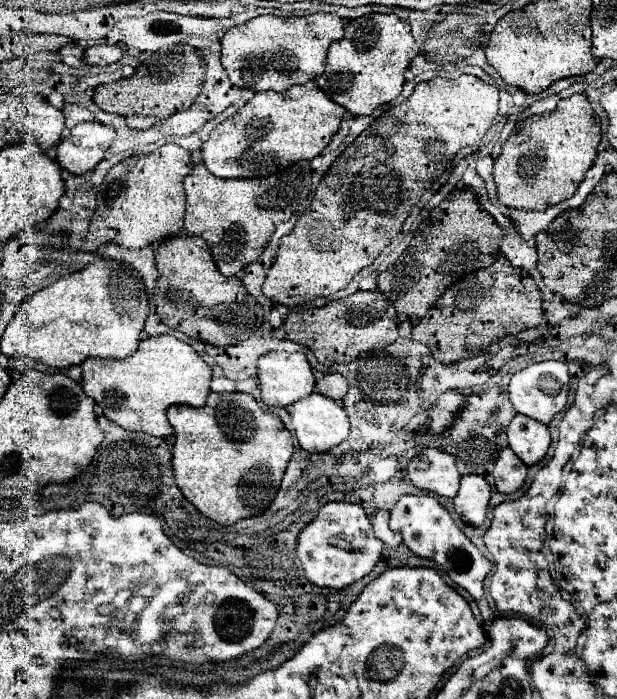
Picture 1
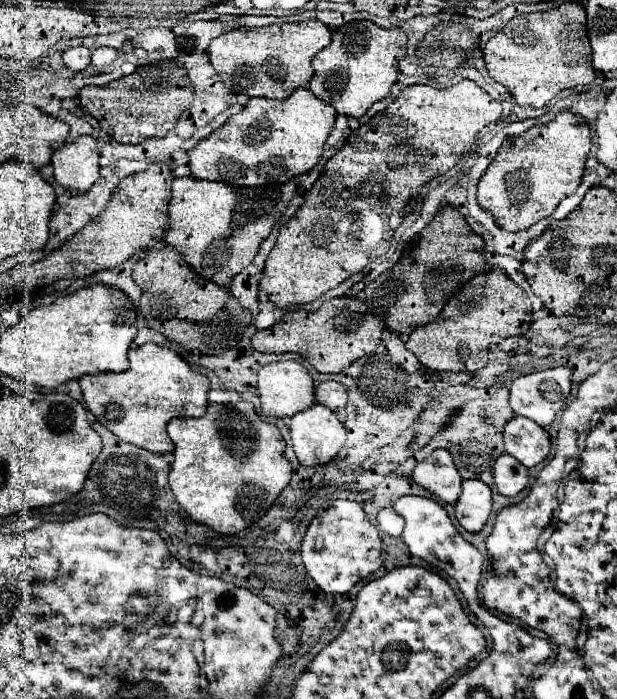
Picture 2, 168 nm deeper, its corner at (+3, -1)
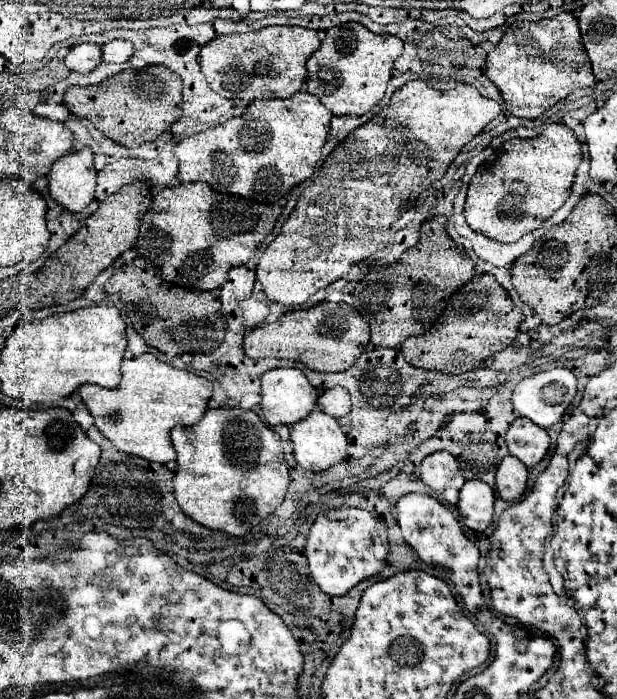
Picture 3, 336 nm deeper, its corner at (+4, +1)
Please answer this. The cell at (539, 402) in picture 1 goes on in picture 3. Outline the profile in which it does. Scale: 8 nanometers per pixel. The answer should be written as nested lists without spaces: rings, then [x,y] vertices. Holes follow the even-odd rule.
[[[554,368],[554,370],[548,370],[548,372],[538,372],[534,376],[528,376],[524,378],[516,388],[514,388],[514,394],[512,394],[512,404],[514,408],[530,418],[534,424],[538,424],[540,428],[550,428],[552,424],[556,424],[568,410],[568,406],[572,404],[574,396],[576,396],[576,386],[578,386],[578,380],[576,376],[572,374],[572,370],[566,370],[566,368]]]

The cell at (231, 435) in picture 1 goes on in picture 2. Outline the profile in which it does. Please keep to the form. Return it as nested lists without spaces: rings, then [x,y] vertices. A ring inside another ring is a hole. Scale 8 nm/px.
[[[251,402],[209,404],[207,414],[201,418],[173,418],[167,432],[175,444],[171,490],[175,492],[177,502],[195,522],[201,522],[219,534],[237,534],[257,522],[289,484],[291,464],[285,458],[285,440],[275,424],[259,418]]]

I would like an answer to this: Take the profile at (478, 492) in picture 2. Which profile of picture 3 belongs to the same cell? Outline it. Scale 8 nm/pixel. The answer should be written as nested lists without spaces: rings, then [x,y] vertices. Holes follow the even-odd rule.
[[[468,480],[460,490],[458,510],[464,524],[474,530],[482,532],[490,526],[494,516],[494,490],[482,480]]]

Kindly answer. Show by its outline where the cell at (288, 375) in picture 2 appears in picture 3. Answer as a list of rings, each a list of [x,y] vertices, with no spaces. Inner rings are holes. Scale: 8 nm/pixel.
[[[276,368],[262,376],[262,416],[270,426],[276,424],[296,424],[304,420],[318,400],[318,390],[306,380],[298,368]]]

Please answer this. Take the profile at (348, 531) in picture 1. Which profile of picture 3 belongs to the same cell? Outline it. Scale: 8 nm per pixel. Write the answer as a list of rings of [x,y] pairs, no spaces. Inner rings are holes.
[[[336,508],[328,514],[320,514],[312,524],[306,542],[310,574],[320,590],[328,596],[344,596],[358,582],[380,574],[386,564],[386,532],[386,524],[382,524],[368,510],[362,508]]]

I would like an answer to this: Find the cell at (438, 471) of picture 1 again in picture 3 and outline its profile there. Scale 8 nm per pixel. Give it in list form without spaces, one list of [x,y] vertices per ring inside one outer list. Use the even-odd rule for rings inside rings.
[[[438,450],[430,456],[426,456],[422,462],[420,478],[426,486],[430,486],[438,494],[442,494],[448,504],[452,504],[452,506],[458,504],[458,492],[464,484],[464,476],[458,468],[456,458],[450,452]]]

